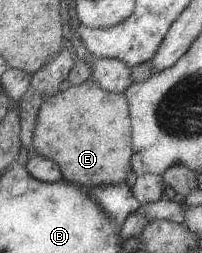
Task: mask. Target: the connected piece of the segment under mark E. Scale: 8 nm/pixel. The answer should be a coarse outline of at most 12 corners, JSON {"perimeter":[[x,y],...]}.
{"perimeter":[[89,79],[41,104],[33,148],[84,189],[131,173],[124,94]]}

